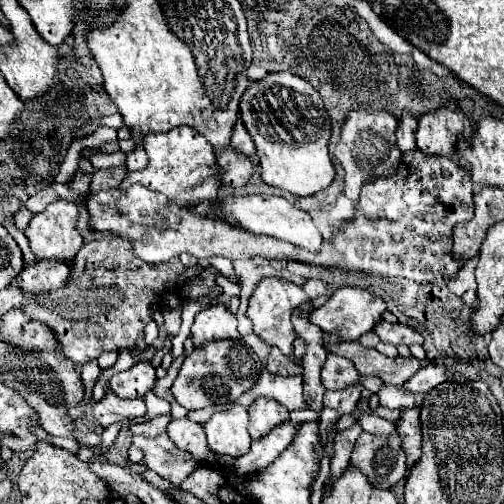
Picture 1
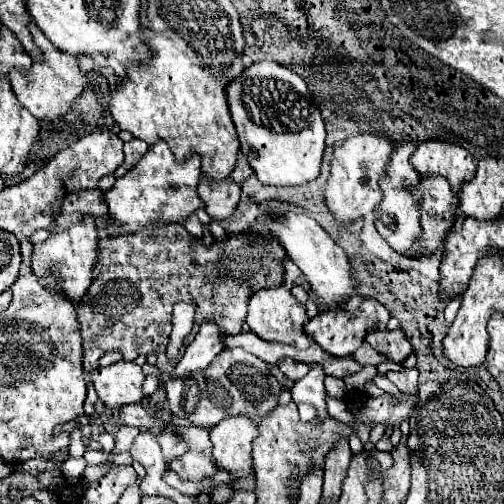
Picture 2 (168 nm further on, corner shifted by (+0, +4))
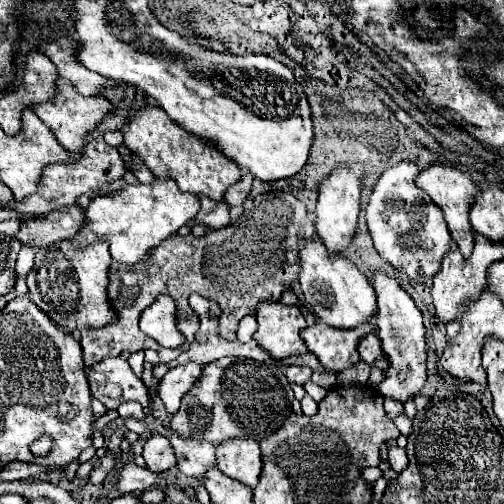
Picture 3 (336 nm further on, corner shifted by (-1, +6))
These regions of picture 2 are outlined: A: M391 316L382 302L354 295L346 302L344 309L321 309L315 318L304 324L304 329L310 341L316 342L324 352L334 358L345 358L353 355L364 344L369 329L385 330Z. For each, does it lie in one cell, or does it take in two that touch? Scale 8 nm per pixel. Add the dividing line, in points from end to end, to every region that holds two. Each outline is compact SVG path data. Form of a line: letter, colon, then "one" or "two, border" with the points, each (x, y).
A: one

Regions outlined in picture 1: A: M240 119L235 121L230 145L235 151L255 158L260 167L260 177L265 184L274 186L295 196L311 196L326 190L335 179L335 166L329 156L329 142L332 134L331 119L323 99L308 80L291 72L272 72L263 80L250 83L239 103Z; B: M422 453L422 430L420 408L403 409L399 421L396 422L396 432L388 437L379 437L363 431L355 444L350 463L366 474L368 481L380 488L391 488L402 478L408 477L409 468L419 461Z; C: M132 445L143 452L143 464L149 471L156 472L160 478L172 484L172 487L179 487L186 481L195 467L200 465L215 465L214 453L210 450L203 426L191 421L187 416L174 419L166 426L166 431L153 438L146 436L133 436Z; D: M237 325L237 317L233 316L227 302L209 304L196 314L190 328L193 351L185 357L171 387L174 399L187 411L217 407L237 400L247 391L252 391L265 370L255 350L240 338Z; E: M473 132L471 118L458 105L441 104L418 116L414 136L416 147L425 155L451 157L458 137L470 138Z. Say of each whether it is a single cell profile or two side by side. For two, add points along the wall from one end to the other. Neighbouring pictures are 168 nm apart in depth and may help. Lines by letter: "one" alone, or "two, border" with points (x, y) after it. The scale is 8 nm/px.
A: two, border (240, 118), (247, 132), (256, 146)
B: two, border (396, 430), (405, 451), (406, 464), (409, 467)
C: two, border (166, 430), (167, 436), (179, 448), (189, 452), (199, 463)
D: two, border (239, 338), (226, 337), (218, 340), (204, 340), (194, 346)
E: one

